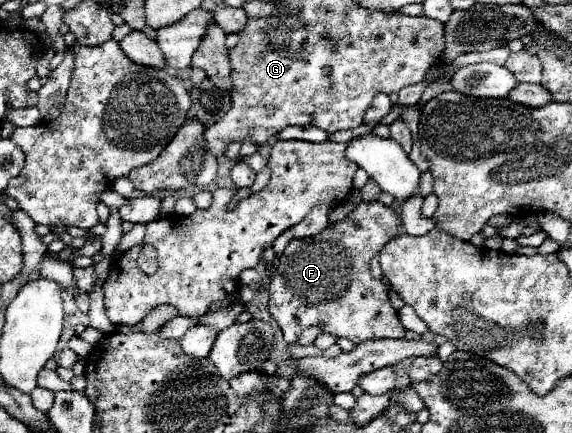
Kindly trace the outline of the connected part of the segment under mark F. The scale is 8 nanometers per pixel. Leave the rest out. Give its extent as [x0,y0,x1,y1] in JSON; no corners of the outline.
[268,201,406,345]

